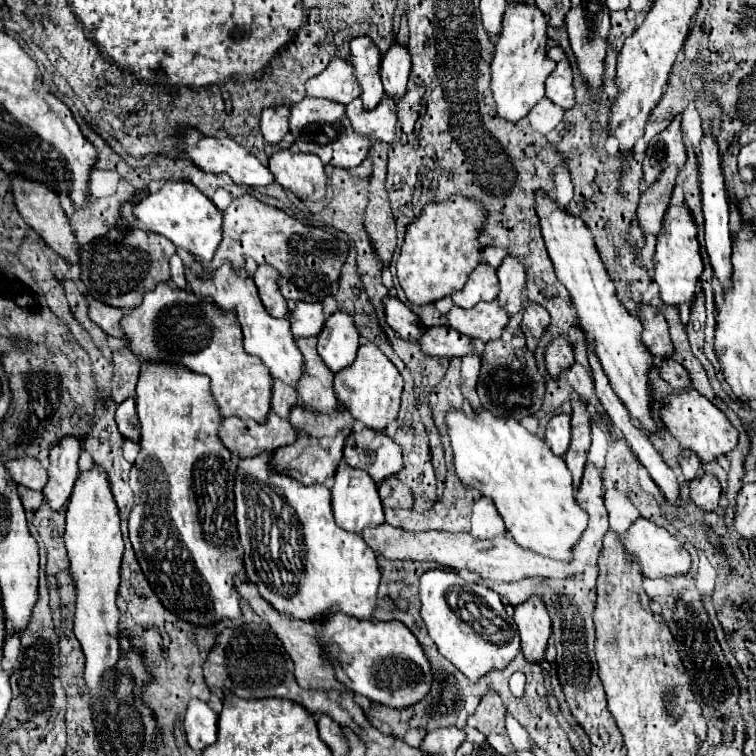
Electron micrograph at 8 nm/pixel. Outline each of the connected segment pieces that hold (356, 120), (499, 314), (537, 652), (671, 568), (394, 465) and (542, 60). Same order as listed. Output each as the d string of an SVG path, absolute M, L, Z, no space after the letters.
M384 96L374 110L364 110L362 100L356 98L346 106L346 114L358 134L382 142L392 142L396 136L396 100L390 96Z
M498 302L488 304L476 304L470 310L454 306L448 312L448 324L462 332L464 336L478 338L482 342L498 340L502 336L502 330L506 328L510 316Z
M532 596L524 604L516 606L514 622L522 638L522 654L530 664L540 664L548 646L552 622L546 612L546 606L540 598Z
M640 518L630 526L630 530L624 534L624 546L626 546L628 554L640 562L642 574L646 578L680 576L680 574L686 574L692 564L690 552L682 546L682 542L678 542L670 532L666 532L664 528L656 526L654 522L650 522L646 518Z
M366 426L348 436L344 444L344 460L352 468L366 470L374 482L398 474L404 466L402 448L386 434Z
M510 2L504 12L504 26L496 40L496 54L492 60L492 94L498 114L506 120L522 120L530 108L544 96L544 80L554 70L554 62L546 56L548 16L524 2Z

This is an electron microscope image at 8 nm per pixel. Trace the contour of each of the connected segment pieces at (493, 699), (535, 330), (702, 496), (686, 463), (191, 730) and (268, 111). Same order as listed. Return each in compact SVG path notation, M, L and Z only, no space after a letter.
M490 692L480 700L480 706L478 706L476 714L468 718L468 726L480 730L484 736L506 734L504 720L506 720L504 704L494 692Z
M534 304L526 306L524 320L522 320L522 332L526 336L526 346L532 354L538 346L538 340L546 332L548 324L550 324L550 314L542 306L534 306Z
M706 472L700 478L694 478L690 482L690 496L696 502L696 506L704 508L704 510L716 510L718 508L718 500L720 500L722 488L720 482L714 474Z
M684 450L684 452L682 452L682 458L680 458L680 466L682 466L682 472L684 472L686 480L692 480L692 478L698 474L698 470L700 470L702 460L698 458L696 452L692 454L690 450Z
M192 700L186 718L184 718L184 728L186 728L186 738L188 744L194 750L204 750L206 746L214 744L216 740L216 720L218 714L202 700Z
M290 104L280 106L268 106L262 110L262 136L268 144L278 144L286 132L288 132L288 116L290 116Z

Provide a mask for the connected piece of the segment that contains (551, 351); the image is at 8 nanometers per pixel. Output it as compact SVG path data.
M556 338L548 350L546 350L546 368L548 374L558 380L562 372L566 372L566 362L570 362L570 366L574 364L574 352L570 348L570 344L564 338Z

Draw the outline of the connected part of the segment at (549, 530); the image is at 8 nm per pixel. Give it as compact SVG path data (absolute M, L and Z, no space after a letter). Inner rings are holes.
M482 410L470 420L464 412L450 412L446 416L448 436L454 450L454 466L456 474L464 484L478 488L484 496L490 496L506 522L512 538L532 552L538 552L548 558L556 558L562 562L570 562L574 558L572 550L588 526L588 514L580 508L572 488L572 476L566 468L564 460L546 446L546 442L526 428L522 428L514 418L496 418L488 410Z

